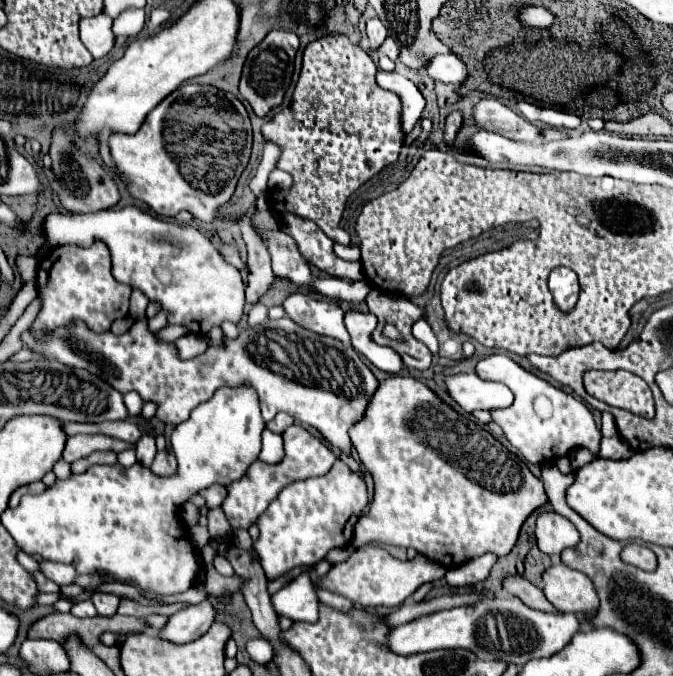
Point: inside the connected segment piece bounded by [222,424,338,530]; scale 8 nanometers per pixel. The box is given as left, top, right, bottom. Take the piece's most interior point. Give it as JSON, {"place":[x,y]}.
{"place":[306,456]}

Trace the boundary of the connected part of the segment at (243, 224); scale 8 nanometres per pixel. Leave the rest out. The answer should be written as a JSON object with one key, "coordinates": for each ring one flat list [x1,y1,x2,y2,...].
{"coordinates":[[238,220,246,248,248,248,248,286,246,286,246,300,250,304,258,304,260,296,270,288,274,282,274,272,270,268,270,256,264,248,264,242,252,232,248,220]]}

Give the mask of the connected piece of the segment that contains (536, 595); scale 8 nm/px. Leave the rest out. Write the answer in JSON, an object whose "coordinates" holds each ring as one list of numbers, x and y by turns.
{"coordinates":[[506,576,504,578,504,590,512,596,518,596,524,604,528,604,530,608,536,608,540,612,554,612,554,608,548,604,544,592,540,588,536,588,530,580,522,578,522,576]]}

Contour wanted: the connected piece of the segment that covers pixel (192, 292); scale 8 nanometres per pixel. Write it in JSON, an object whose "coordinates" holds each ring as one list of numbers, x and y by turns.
{"coordinates":[[128,206,122,210,100,210,94,214,50,214,44,222,44,234,52,246,90,246,94,240,102,240,112,252,114,278,122,284,130,284,132,288,140,288,150,300,158,300,162,308,170,312,168,322,188,326,192,334,208,334,212,326,220,326,224,320,236,324,242,318,246,300,240,272,234,266,226,264,214,244,190,224,164,222,140,208]]}

